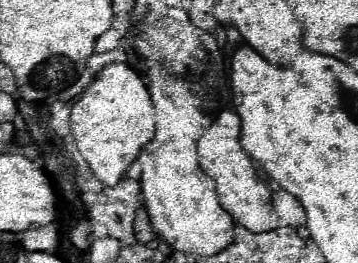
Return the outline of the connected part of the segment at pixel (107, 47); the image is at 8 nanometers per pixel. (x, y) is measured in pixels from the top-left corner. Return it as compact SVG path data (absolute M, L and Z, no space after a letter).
M113 33L113 37L105 37L101 35L97 41L95 41L95 53L105 53L105 51L113 51L119 47L119 41L117 37L123 37L125 33Z

